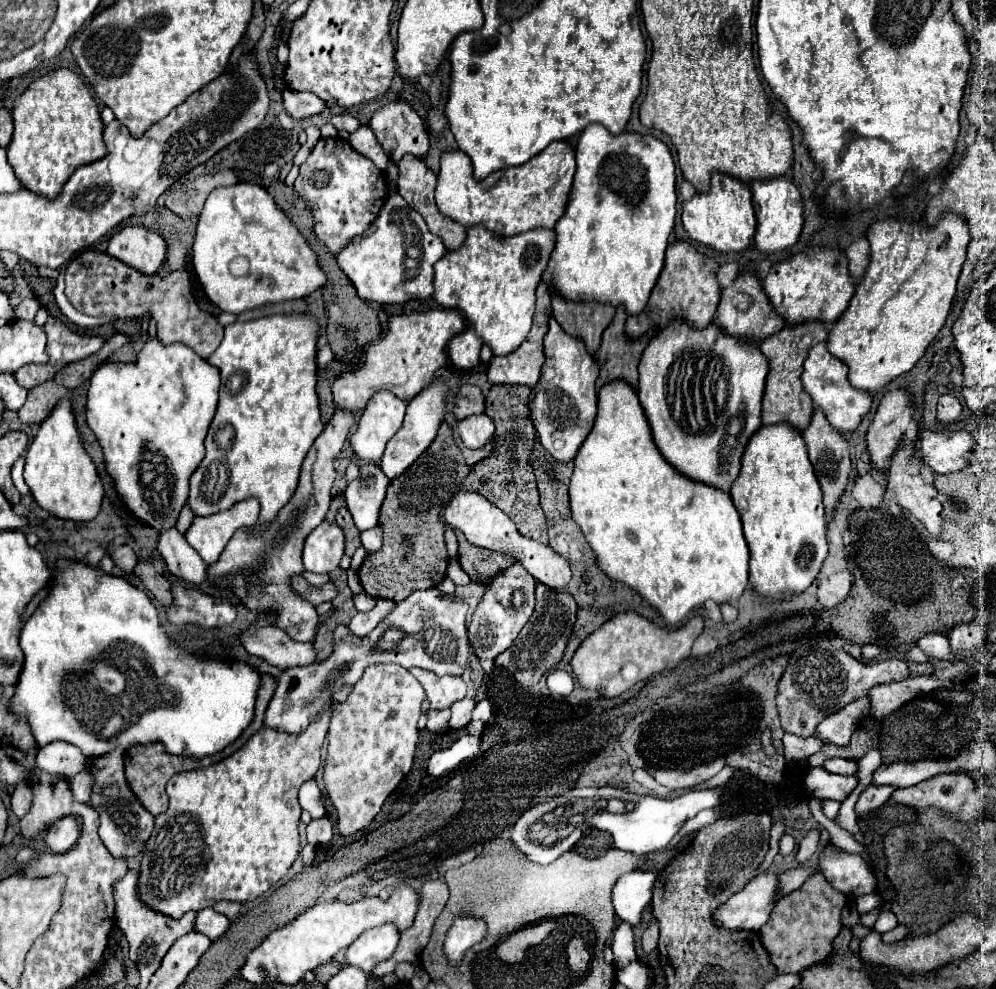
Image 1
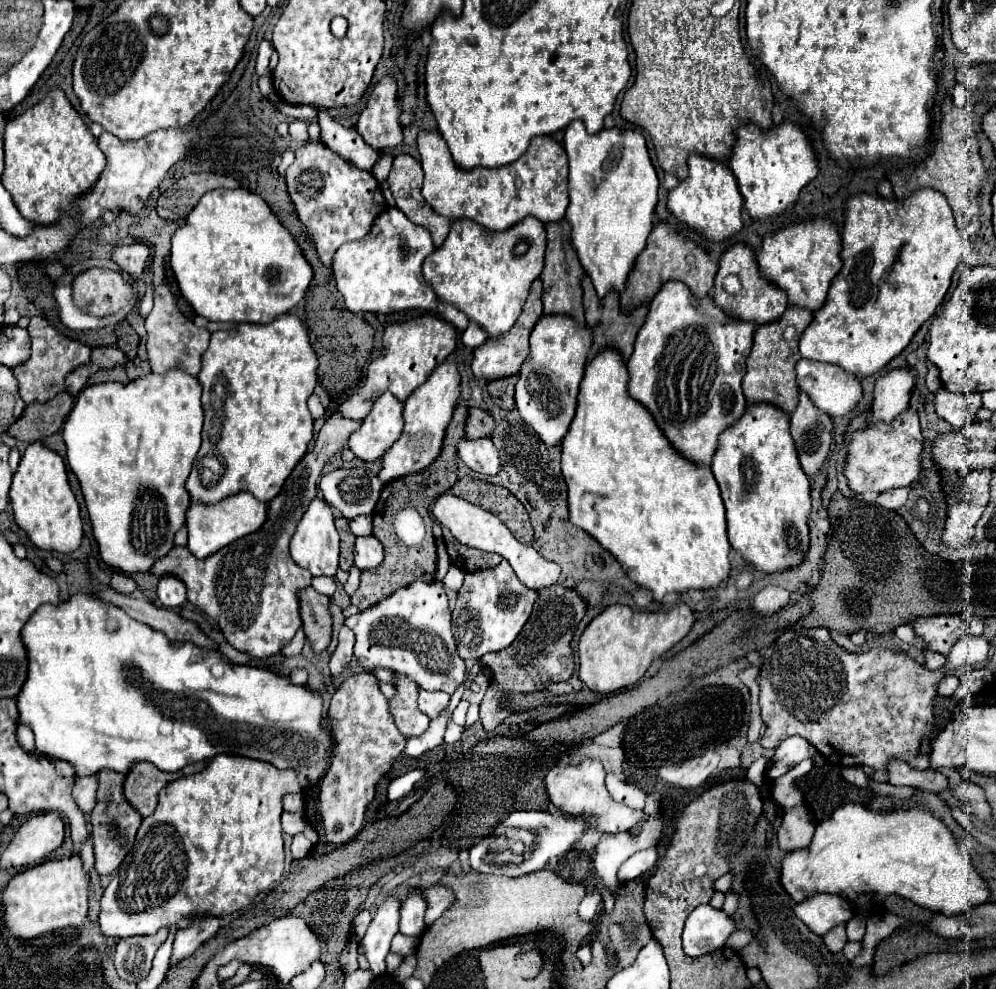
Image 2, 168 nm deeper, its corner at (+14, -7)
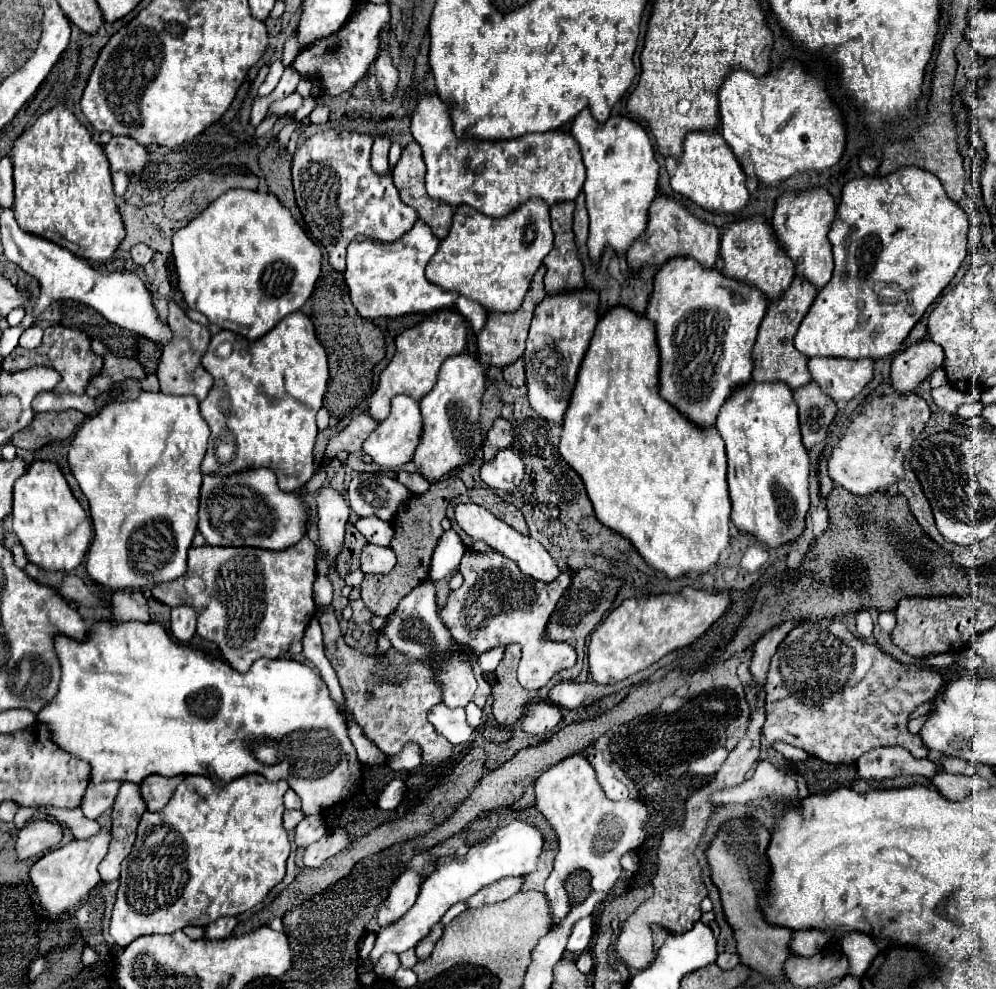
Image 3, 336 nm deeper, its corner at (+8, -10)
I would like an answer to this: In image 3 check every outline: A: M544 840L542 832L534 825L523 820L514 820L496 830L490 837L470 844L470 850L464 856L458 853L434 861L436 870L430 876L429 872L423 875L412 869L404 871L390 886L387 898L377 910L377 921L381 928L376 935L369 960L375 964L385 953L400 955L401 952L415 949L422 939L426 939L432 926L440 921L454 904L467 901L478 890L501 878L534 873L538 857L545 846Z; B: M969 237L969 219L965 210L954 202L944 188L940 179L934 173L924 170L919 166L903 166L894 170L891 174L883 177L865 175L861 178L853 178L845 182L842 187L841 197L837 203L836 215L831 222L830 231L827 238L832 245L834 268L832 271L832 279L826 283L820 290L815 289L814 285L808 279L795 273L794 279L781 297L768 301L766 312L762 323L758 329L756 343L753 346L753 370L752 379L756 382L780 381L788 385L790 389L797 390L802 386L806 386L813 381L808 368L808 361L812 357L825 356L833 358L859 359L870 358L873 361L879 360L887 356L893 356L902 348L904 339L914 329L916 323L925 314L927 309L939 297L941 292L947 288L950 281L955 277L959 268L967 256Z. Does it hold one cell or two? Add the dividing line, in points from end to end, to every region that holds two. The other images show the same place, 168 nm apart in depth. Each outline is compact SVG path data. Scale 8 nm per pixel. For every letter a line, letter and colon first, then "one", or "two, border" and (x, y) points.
A: two, border (426, 874), (415, 902), (395, 921), (387, 922), (381, 926)
B: two, border (817, 290), (792, 340), (793, 345), (808, 359)

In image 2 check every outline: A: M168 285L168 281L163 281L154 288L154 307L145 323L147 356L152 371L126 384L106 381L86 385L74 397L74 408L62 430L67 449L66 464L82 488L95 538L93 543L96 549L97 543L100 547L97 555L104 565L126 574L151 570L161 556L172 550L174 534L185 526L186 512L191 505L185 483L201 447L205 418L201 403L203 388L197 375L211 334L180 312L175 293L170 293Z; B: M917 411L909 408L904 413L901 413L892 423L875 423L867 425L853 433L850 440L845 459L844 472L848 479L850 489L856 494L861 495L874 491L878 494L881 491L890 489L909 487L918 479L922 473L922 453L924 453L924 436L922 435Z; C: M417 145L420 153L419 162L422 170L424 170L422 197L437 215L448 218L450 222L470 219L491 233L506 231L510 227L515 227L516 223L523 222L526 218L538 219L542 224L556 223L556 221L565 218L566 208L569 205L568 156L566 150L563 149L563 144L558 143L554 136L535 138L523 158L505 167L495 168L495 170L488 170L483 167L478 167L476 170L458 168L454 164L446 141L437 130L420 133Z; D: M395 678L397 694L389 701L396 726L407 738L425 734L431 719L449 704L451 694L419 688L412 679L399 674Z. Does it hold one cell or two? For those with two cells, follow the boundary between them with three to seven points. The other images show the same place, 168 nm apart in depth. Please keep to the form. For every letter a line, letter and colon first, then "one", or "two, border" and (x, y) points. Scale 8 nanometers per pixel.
A: two, border (152, 371), (160, 373), (175, 367), (196, 377)
B: one
C: one
D: two, border (419, 688), (416, 699), (418, 707), (431, 718)

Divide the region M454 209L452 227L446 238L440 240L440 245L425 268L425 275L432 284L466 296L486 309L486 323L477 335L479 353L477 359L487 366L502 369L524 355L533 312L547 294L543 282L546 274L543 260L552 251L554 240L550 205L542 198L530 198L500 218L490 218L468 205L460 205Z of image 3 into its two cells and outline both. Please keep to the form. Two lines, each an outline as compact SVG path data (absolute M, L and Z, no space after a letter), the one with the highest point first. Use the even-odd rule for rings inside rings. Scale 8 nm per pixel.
M530 198L500 218L490 218L468 205L460 205L454 209L452 227L446 238L440 240L440 245L428 262L425 268L426 278L444 290L452 290L478 302L486 311L514 312L522 305L534 272L543 265L544 258L552 251L554 236L550 205L542 198Z
M540 265L534 272L530 281L529 290L527 290L522 305L514 312L501 313L499 311L487 311L486 323L477 335L478 353L477 359L482 364L495 368L504 368L508 364L513 364L524 355L525 341L531 326L531 320L535 307L544 299L547 292L544 286L544 276L546 267Z

